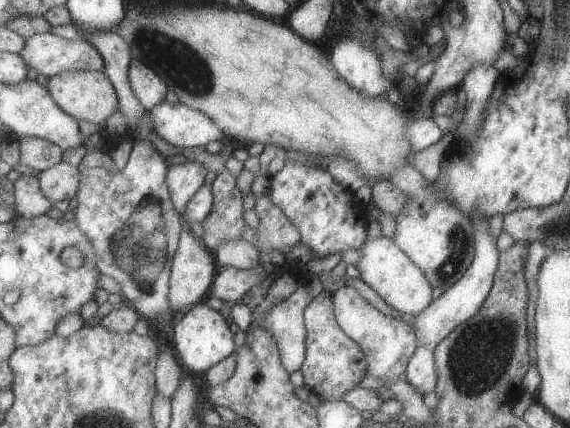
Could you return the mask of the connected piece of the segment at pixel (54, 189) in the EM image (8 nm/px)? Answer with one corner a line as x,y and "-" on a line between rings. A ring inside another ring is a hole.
61,162
41,174
43,191
56,203
60,200
74,200
82,186
80,167

